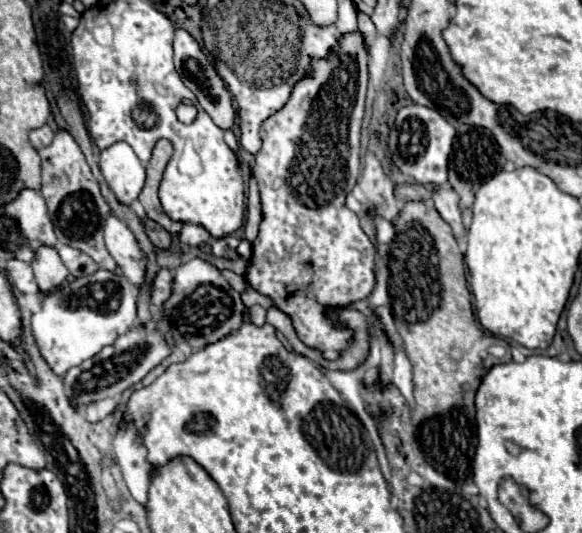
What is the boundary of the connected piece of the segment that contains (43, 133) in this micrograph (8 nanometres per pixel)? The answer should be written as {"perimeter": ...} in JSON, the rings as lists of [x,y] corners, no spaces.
{"perimeter":[[[43,125],[43,127],[33,129],[33,131],[29,133],[29,143],[31,143],[35,149],[41,149],[41,147],[45,147],[45,145],[51,143],[53,135],[55,135],[55,131],[53,131],[49,125]]]}

